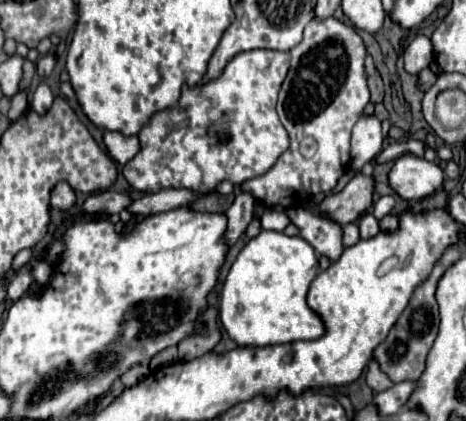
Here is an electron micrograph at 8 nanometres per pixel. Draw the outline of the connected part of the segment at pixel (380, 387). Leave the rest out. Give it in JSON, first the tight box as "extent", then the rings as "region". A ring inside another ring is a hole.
{"extent":[367,359,393,393],"region":[[[371,359],[369,365],[367,365],[367,385],[369,385],[375,393],[387,391],[387,389],[393,385],[393,381],[381,371],[381,367],[379,367],[379,363],[377,363],[375,359]]]}

